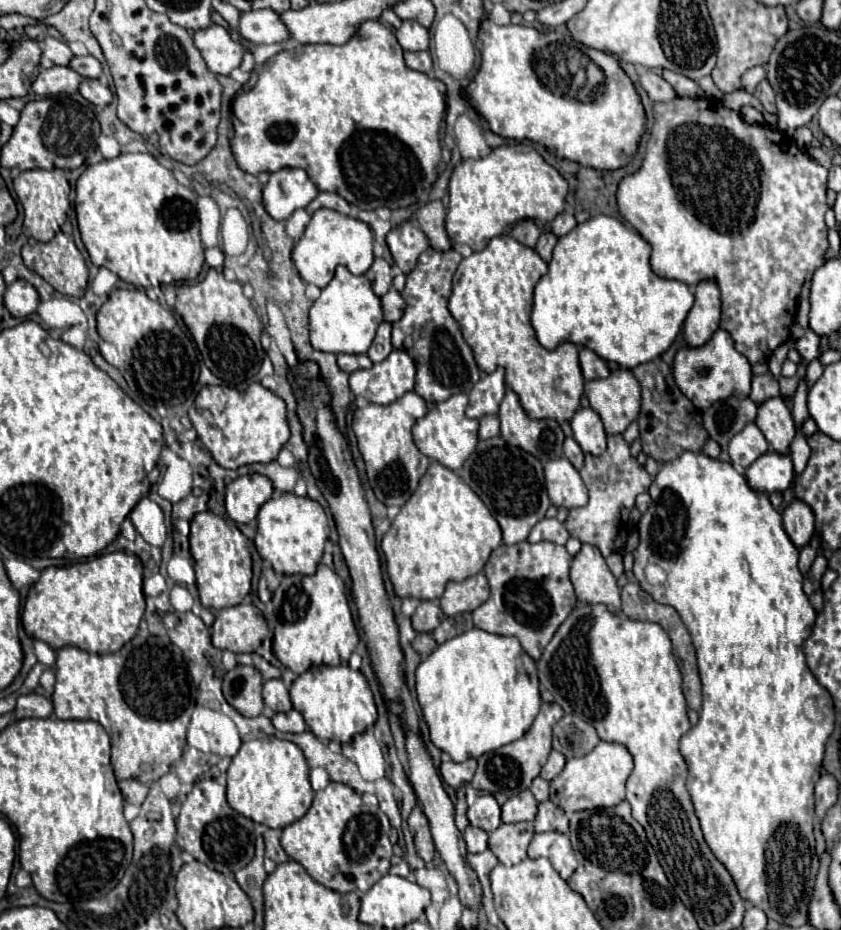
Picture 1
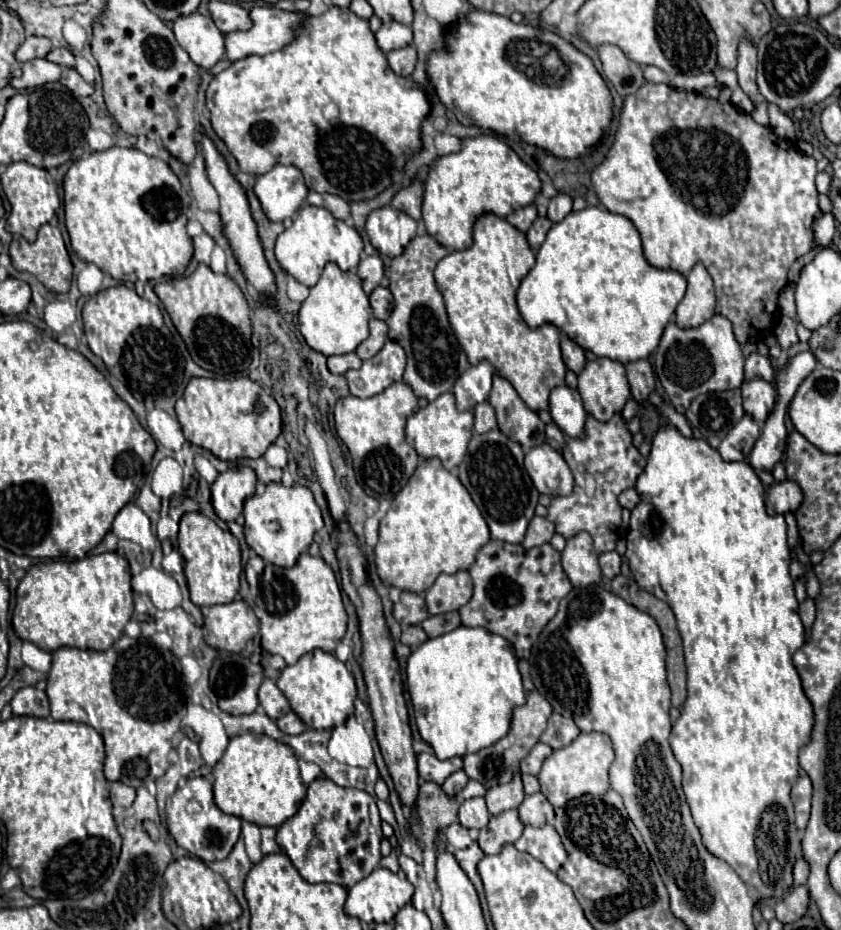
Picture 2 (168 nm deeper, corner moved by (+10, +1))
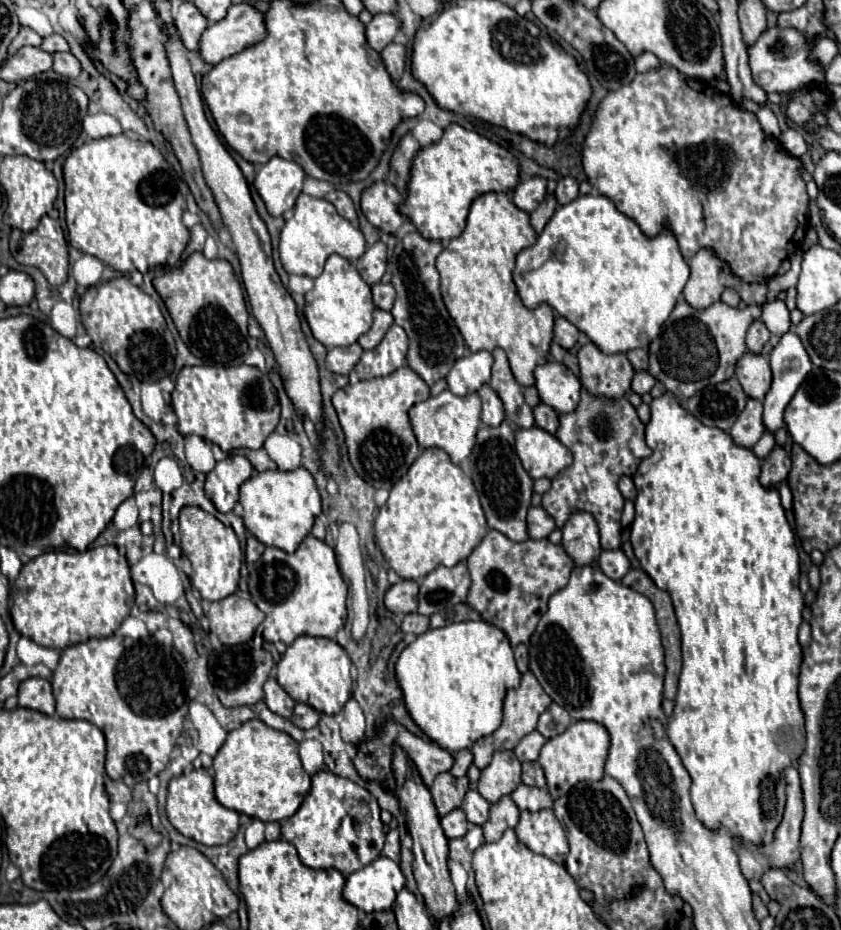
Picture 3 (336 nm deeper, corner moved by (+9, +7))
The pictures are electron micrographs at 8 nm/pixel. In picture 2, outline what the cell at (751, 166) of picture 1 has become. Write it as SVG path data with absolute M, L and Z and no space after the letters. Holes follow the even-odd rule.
M646 82L638 92L626 96L622 112L620 112L620 122L618 122L614 144L608 150L606 158L592 170L592 186L594 186L600 202L610 212L622 214L628 220L632 220L632 224L640 232L644 256L652 266L674 268L684 276L690 272L690 268L696 262L702 262L706 266L706 270L712 276L714 286L716 286L716 312L724 314L732 322L738 342L746 344L750 338L774 328L774 322L778 318L778 304L776 304L778 292L788 284L786 272L796 258L800 258L812 250L812 244L814 244L812 222L814 222L816 212L820 210L818 208L818 192L814 186L816 172L818 172L816 160L812 156L806 156L806 154L798 152L790 142L776 138L776 134L770 128L756 124L750 114L738 110L730 102L722 104L714 98L706 98L702 94L696 94L696 92L680 92L668 84Z

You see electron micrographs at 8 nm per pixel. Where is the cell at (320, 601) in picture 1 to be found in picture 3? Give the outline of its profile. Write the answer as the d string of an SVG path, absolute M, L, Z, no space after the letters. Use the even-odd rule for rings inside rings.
M307 536L293 554L287 554L281 548L267 548L253 566L249 590L257 608L265 612L263 638L267 642L283 642L289 646L297 636L305 634L335 638L345 626L347 584L341 578L333 548L313 536Z

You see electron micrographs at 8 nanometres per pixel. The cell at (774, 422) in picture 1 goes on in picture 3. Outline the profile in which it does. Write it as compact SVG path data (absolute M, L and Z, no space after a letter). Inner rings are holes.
M749 352L737 362L735 376L741 382L743 392L755 400L763 400L773 382L769 358L761 354L749 354Z

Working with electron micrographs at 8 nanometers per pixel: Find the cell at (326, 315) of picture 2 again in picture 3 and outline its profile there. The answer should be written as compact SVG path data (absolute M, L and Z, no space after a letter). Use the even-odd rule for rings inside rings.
M331 254L325 262L323 274L315 278L315 288L305 294L305 318L315 340L319 340L327 348L347 348L355 344L359 336L369 332L373 324L373 310L375 304L371 300L371 288L361 280L355 266L347 258Z

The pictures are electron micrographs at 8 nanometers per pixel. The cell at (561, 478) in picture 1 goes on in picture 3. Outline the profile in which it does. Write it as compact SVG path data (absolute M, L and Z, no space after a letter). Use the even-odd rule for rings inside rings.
M533 426L515 432L515 448L523 468L533 480L553 478L561 468L573 464L573 454L549 432Z

